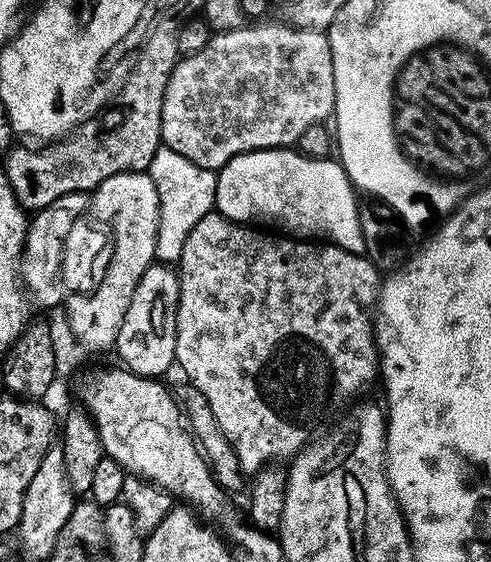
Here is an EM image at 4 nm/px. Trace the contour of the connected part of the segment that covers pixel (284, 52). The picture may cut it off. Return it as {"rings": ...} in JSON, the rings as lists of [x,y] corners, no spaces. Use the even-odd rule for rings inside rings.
{"rings":[[[271,21],[268,25],[259,25],[263,23],[251,23],[246,27],[240,27],[238,29],[231,29],[227,33],[215,33],[212,35],[208,42],[205,43],[205,47],[197,51],[195,54],[189,54],[187,56],[180,56],[179,62],[173,67],[173,75],[169,75],[169,87],[165,87],[165,103],[161,103],[161,135],[163,136],[162,144],[166,148],[177,151],[177,155],[185,155],[185,159],[189,159],[193,163],[197,163],[197,167],[205,167],[206,169],[220,170],[223,165],[229,163],[235,156],[239,156],[242,153],[247,152],[259,152],[262,149],[285,149],[288,147],[298,146],[301,135],[304,134],[309,127],[313,127],[314,124],[324,124],[335,112],[335,84],[333,83],[333,55],[331,54],[331,48],[329,47],[329,39],[326,32],[318,29],[299,29],[296,25],[290,23],[282,23],[278,25],[277,22]]]}

